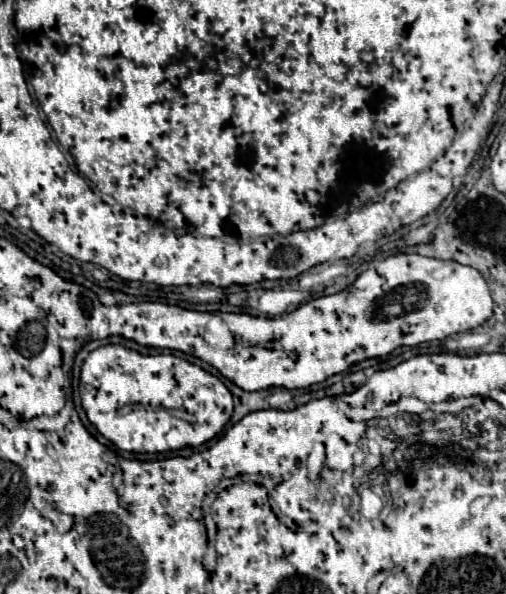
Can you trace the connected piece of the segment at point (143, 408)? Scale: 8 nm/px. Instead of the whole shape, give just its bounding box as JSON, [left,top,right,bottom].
[79,344,233,454]

